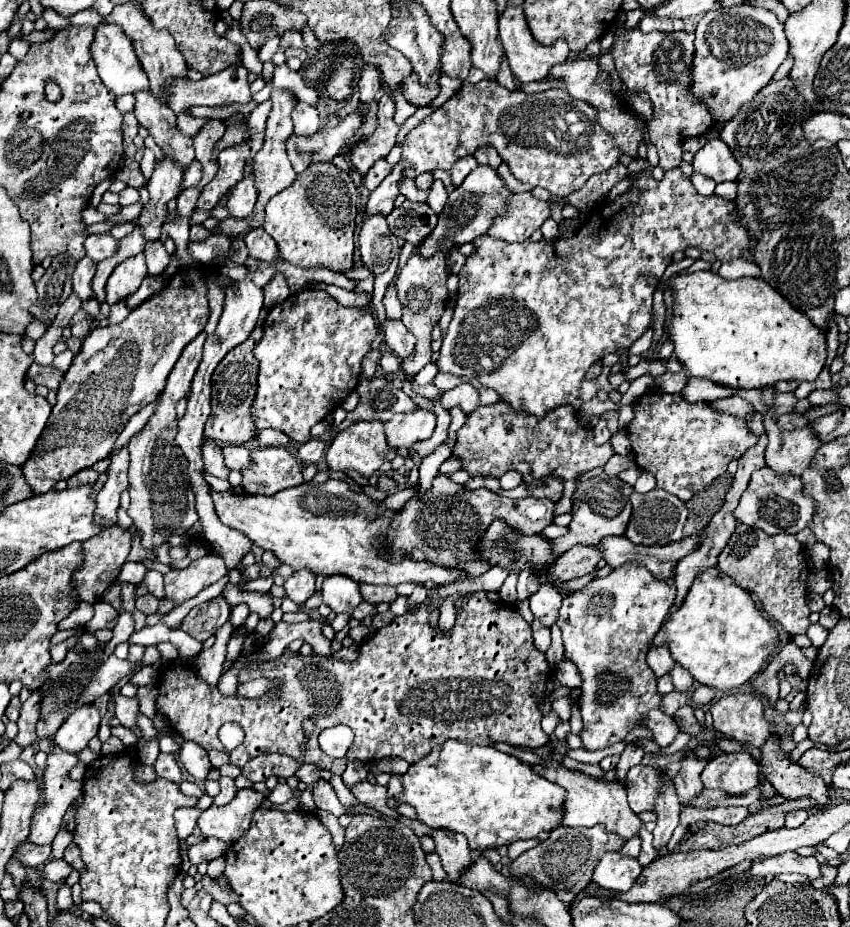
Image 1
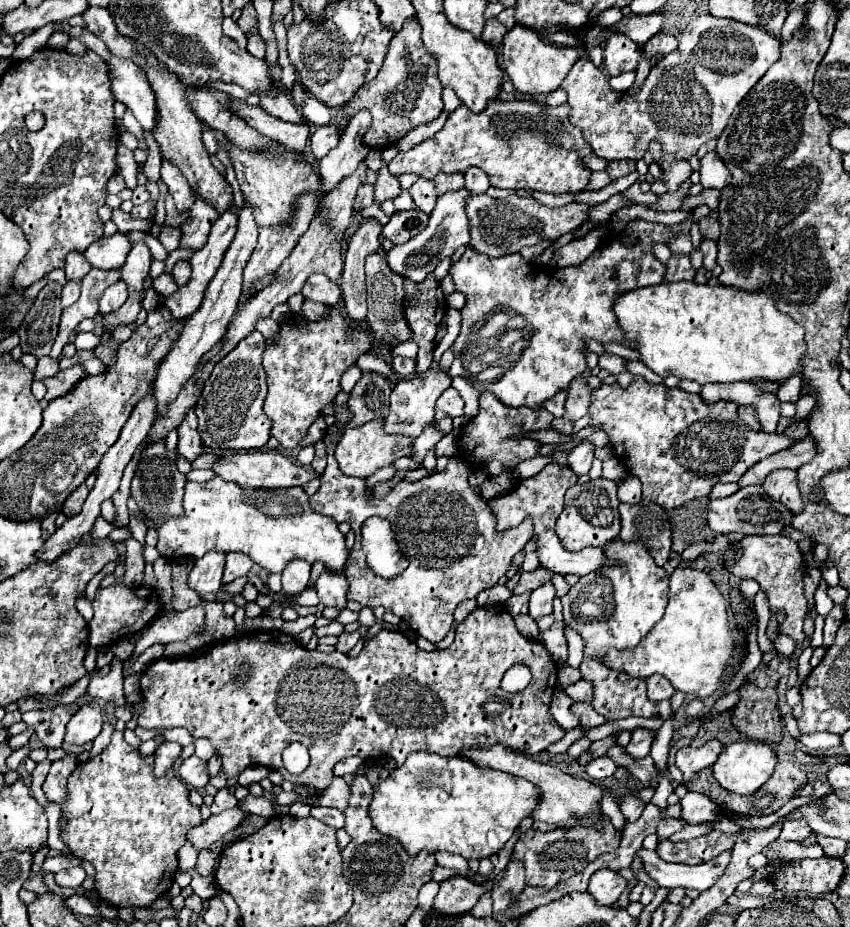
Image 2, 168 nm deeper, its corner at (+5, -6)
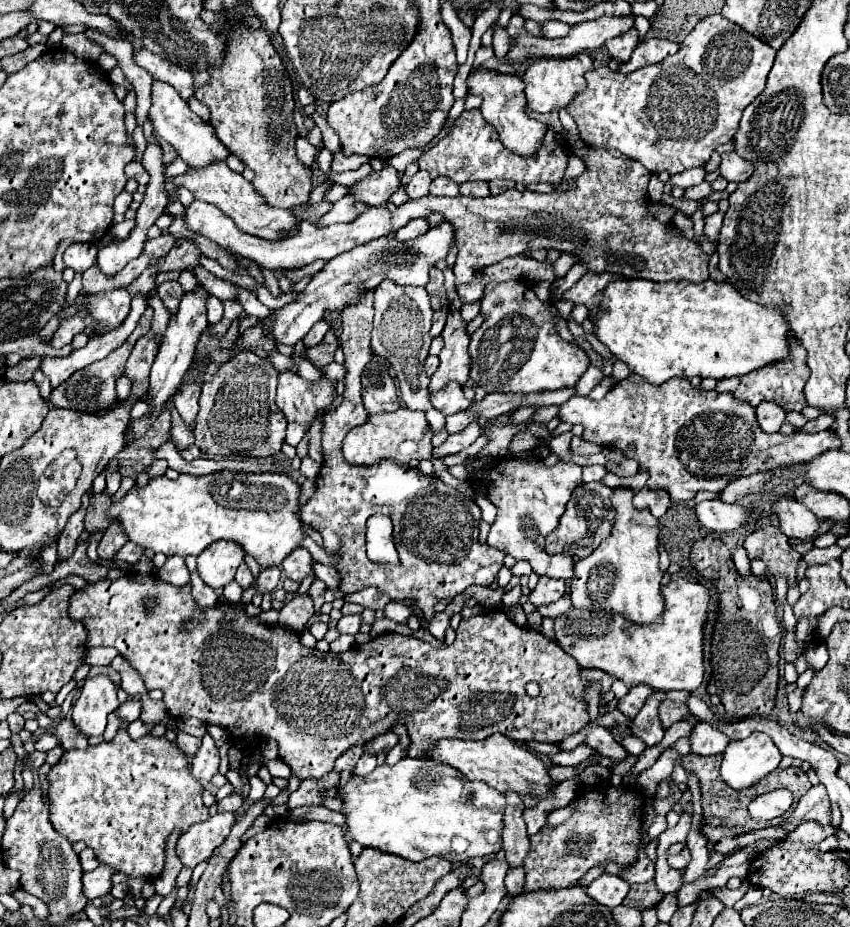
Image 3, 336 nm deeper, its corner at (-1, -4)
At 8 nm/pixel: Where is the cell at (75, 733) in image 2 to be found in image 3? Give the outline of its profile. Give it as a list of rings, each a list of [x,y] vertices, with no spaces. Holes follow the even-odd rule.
[[[106,675],[86,677],[80,697],[72,707],[72,719],[86,737],[102,735],[108,713],[118,709],[118,687]]]

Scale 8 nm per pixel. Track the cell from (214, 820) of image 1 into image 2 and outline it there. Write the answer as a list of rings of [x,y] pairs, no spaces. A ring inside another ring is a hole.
[[[240,807],[222,811],[218,815],[210,815],[206,821],[188,831],[188,841],[192,841],[194,847],[198,849],[208,849],[212,843],[220,841],[226,833],[234,831],[244,819],[246,813]]]

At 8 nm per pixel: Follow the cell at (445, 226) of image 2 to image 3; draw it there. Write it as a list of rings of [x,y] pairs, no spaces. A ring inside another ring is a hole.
[[[448,221],[412,241],[382,237],[366,245],[358,245],[352,251],[346,251],[344,255],[330,259],[324,265],[324,269],[312,277],[312,281],[298,295],[296,301],[274,311],[274,315],[268,317],[268,323],[264,323],[268,325],[264,327],[264,335],[270,335],[274,343],[296,345],[298,341],[304,339],[304,335],[316,321],[322,321],[332,311],[342,311],[344,307],[358,303],[364,291],[374,291],[378,283],[382,283],[384,279],[398,285],[424,287],[428,281],[428,271],[434,267],[436,261],[446,259],[450,245],[454,245],[454,229]]]

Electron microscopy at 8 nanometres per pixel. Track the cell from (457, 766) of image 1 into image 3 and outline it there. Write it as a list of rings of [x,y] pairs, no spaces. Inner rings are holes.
[[[404,757],[392,767],[382,763],[366,777],[352,773],[348,783],[338,789],[336,797],[342,799],[340,813],[346,817],[346,839],[358,841],[362,847],[380,849],[408,861],[424,861],[438,855],[452,863],[464,863],[472,857],[488,857],[502,849],[504,795],[498,795],[498,791],[486,783],[468,781],[462,773],[444,763],[434,763],[424,757]]]

